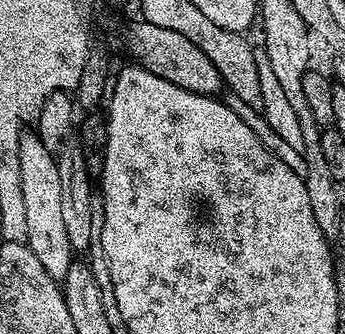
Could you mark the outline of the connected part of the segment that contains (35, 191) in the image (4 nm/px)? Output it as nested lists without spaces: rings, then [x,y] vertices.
[[[23,130],[20,137],[20,186],[24,192],[24,210],[28,224],[28,237],[32,253],[40,257],[40,265],[48,269],[53,279],[61,281],[68,273],[72,262],[72,252],[68,232],[62,220],[60,202],[60,169],[55,152],[50,151],[40,141],[33,130]]]

